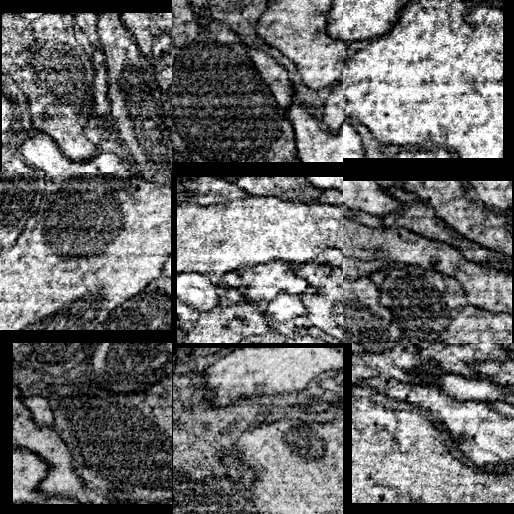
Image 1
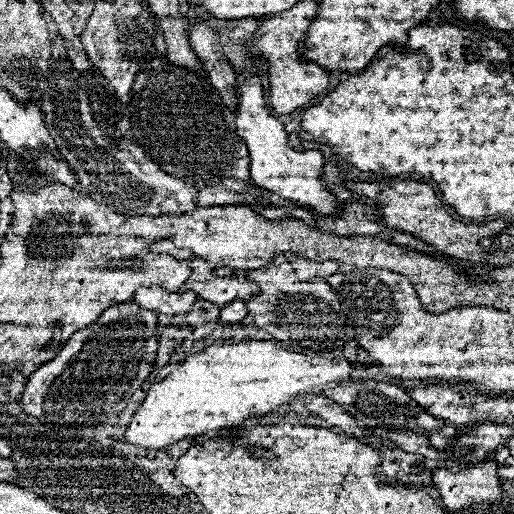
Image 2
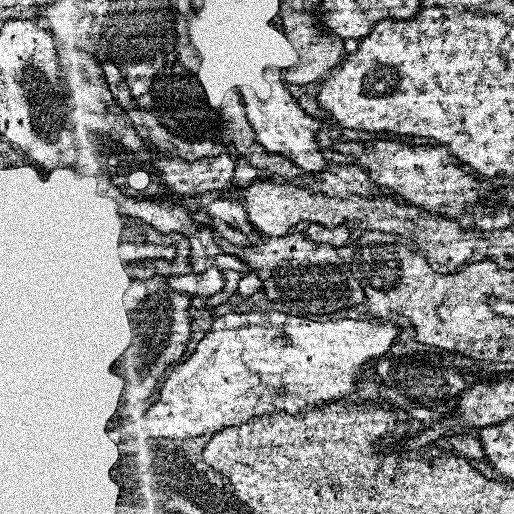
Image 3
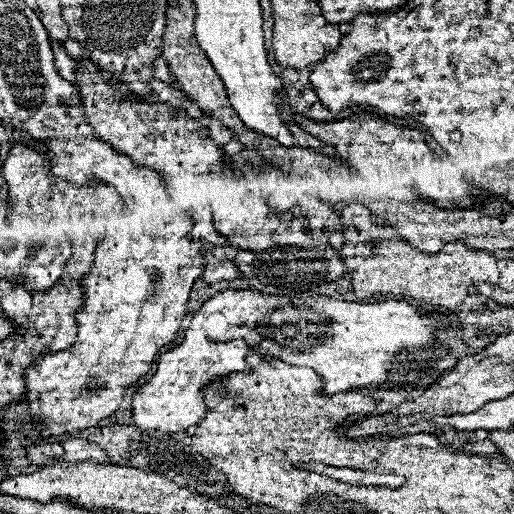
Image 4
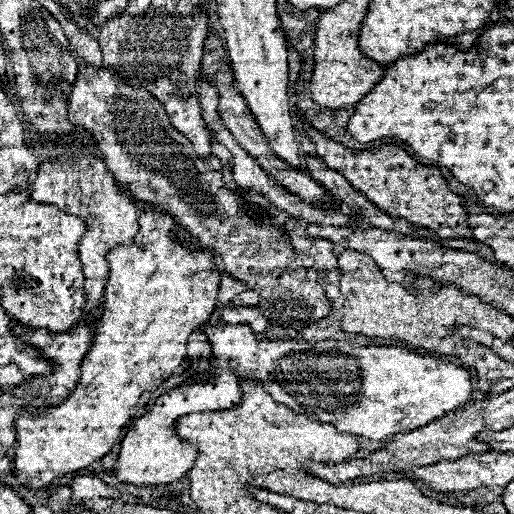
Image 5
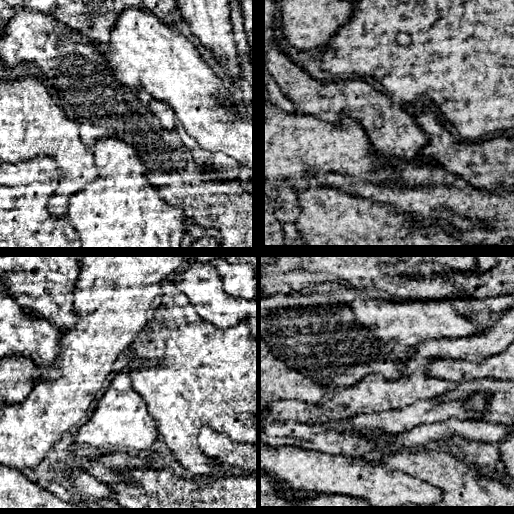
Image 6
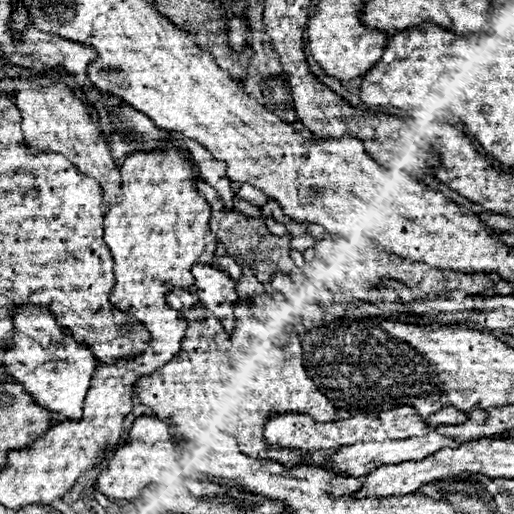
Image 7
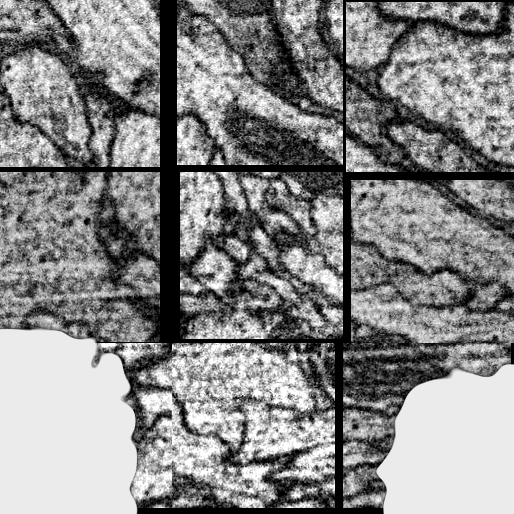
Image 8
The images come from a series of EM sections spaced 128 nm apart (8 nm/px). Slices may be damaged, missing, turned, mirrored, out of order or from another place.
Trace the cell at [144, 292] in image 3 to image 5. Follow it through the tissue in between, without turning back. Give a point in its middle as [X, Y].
[159, 293]

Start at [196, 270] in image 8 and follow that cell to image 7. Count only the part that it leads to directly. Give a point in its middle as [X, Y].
[214, 289]

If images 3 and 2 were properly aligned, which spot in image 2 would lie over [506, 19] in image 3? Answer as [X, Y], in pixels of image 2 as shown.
[502, 59]

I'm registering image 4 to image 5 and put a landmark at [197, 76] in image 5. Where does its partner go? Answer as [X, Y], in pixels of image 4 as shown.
[165, 39]

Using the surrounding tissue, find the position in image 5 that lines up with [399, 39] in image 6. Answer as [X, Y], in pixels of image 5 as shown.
[437, 102]

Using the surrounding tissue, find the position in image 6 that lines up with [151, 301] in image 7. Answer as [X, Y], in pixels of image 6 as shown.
[124, 274]

